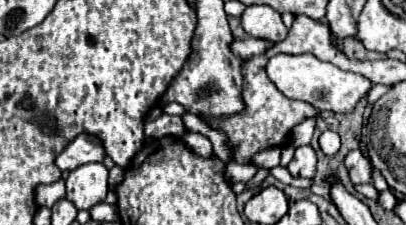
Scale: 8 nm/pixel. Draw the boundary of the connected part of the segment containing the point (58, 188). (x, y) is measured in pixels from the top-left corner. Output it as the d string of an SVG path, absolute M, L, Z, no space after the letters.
M57 180L53 184L41 184L37 186L35 190L35 198L37 198L37 204L39 206L47 206L51 208L57 200L61 200L65 196L65 182L63 180Z

